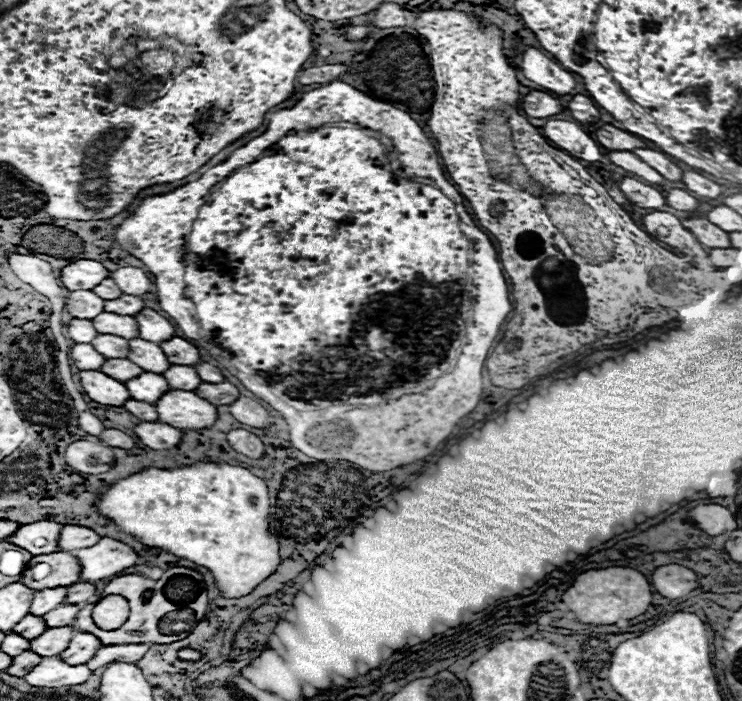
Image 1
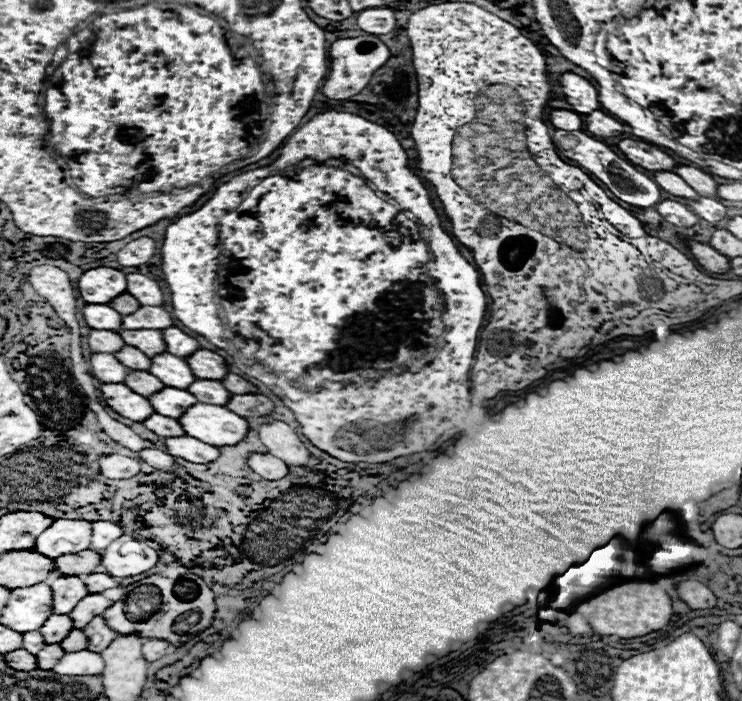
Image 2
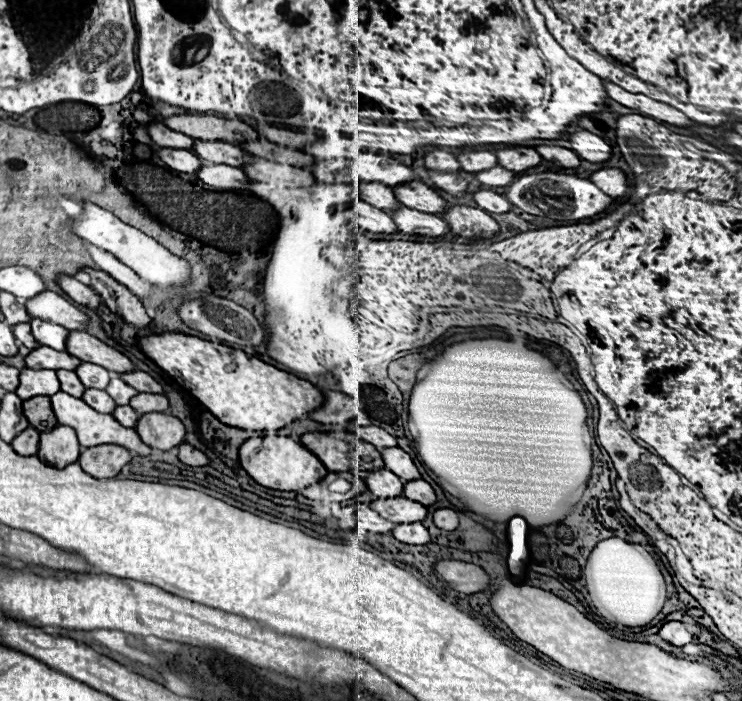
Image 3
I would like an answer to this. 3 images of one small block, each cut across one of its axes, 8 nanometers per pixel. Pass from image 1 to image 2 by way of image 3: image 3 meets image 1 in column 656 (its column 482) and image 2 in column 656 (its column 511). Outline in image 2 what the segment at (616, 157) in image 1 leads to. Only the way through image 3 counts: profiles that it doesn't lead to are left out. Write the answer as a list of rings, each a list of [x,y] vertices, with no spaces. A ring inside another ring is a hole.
[[[658,170],[654,172],[654,180],[658,186],[662,186],[662,190],[674,194],[674,196],[680,196],[680,198],[698,198],[698,192],[692,190],[680,176],[676,176],[674,172],[664,172],[664,170]]]

